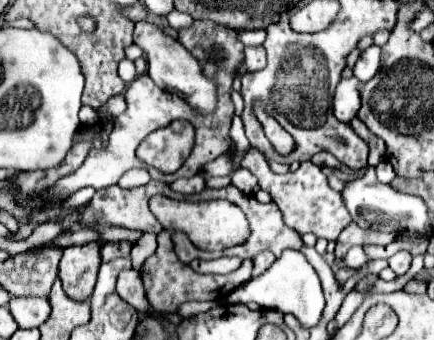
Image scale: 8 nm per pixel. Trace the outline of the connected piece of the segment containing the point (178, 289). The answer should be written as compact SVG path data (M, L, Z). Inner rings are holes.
M163 230L157 236L157 252L153 256L149 256L141 268L141 278L147 290L147 298L151 302L151 306L157 312L175 312L179 304L189 302L189 300L201 300L201 292L213 292L219 290L221 294L229 294L235 288L239 288L241 284L245 284L247 280L251 280L251 268L253 268L253 260L243 260L243 264L235 270L229 272L225 276L217 276L217 274L199 274L195 272L189 264L183 264L175 250L173 250L173 242L171 242L171 234L167 230Z

